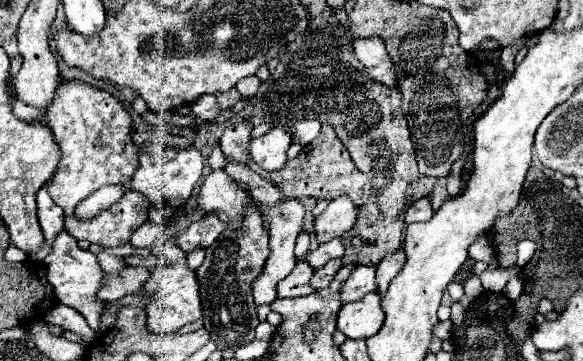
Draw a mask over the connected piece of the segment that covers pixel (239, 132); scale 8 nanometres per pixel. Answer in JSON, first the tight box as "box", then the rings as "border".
{"box":[220,119,252,163],"border":[[[240,119],[236,123],[230,123],[228,129],[224,129],[220,139],[222,153],[238,163],[250,163],[250,157],[248,157],[250,133],[252,133],[250,119]]]}

